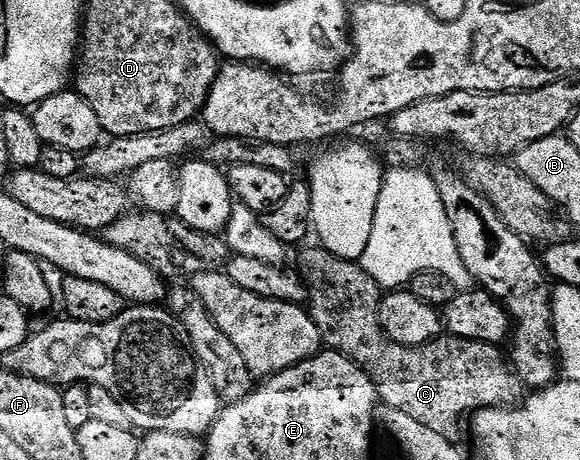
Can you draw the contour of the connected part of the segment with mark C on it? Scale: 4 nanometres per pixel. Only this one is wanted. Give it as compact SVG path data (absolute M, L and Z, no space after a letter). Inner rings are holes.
M315 248L304 251L296 266L308 287L308 313L322 331L323 343L337 354L350 358L365 371L378 390L378 397L383 405L406 414L409 419L418 422L428 431L448 436L452 434L451 431L463 414L468 416L485 409L512 408L523 399L523 384L511 370L503 351L497 346L450 335L439 336L428 345L420 347L394 346L380 328L380 289L367 277L358 262L349 262L346 258L329 254L327 250ZM442 358L450 358L450 362L454 362L454 374L442 374Z

